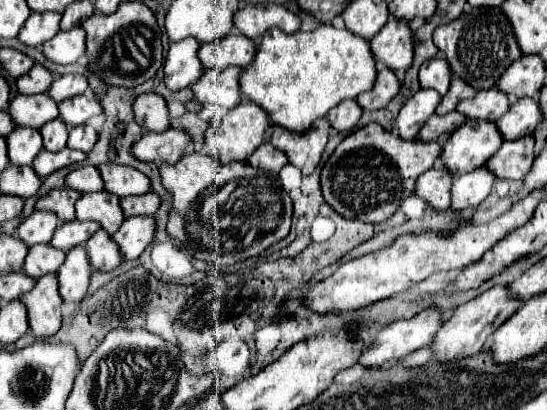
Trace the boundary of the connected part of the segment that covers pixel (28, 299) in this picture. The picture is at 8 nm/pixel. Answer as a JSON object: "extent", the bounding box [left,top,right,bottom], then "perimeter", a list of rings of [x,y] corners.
{"extent":[22,273,62,337],"perimeter":[[[54,273],[38,279],[36,287],[22,295],[22,303],[28,309],[28,325],[36,337],[50,337],[60,329],[62,321],[62,297],[58,295],[58,277]]]}

